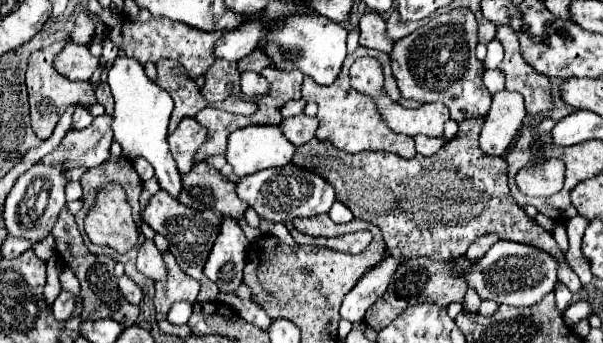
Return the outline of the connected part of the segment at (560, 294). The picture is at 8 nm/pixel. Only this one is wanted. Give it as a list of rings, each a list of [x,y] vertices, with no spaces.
[[[558,283],[558,289],[554,289],[554,293],[556,293],[556,305],[558,305],[558,311],[564,313],[564,311],[570,307],[570,303],[572,303],[572,293],[570,293],[562,283]]]

